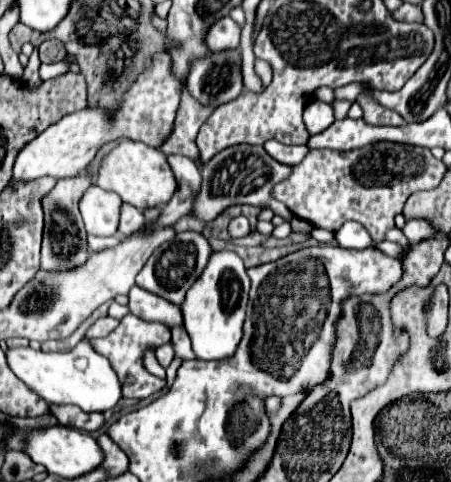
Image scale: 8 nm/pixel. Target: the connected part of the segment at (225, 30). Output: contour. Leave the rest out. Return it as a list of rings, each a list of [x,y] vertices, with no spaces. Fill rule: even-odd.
[[[223,17],[209,27],[207,49],[223,51],[223,49],[237,47],[239,45],[239,33],[241,33],[241,27],[231,17]]]

